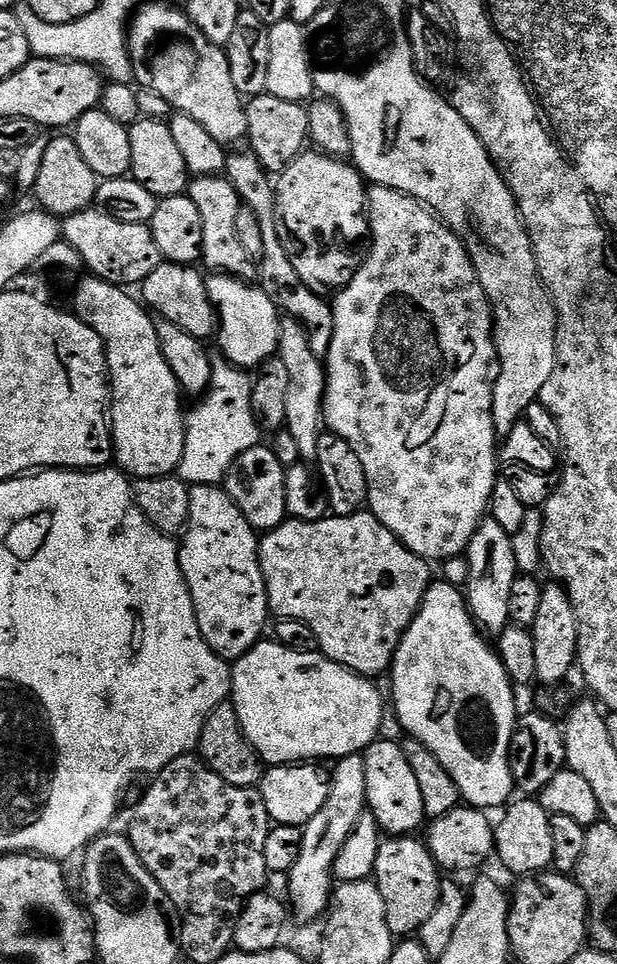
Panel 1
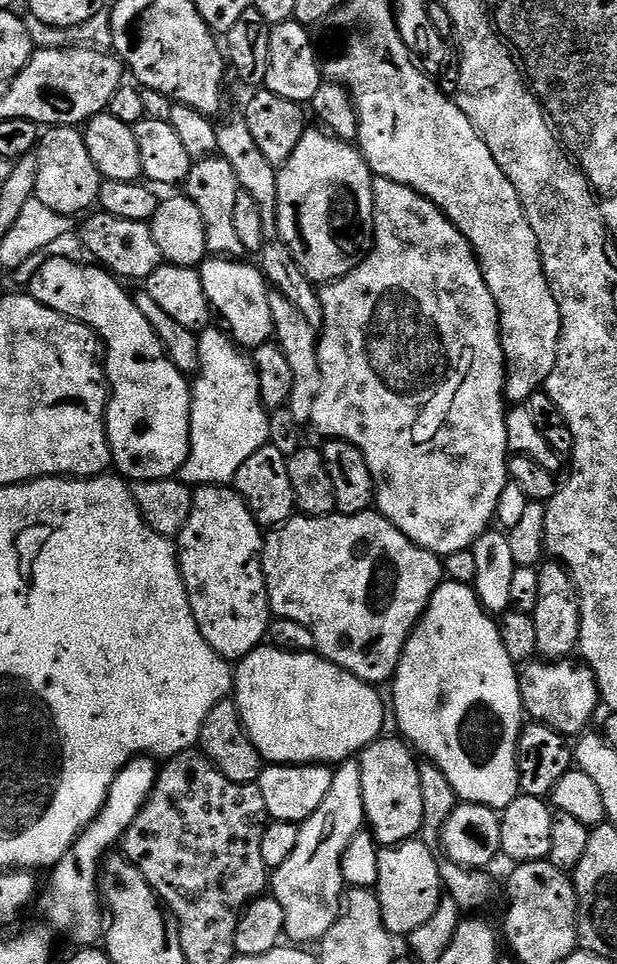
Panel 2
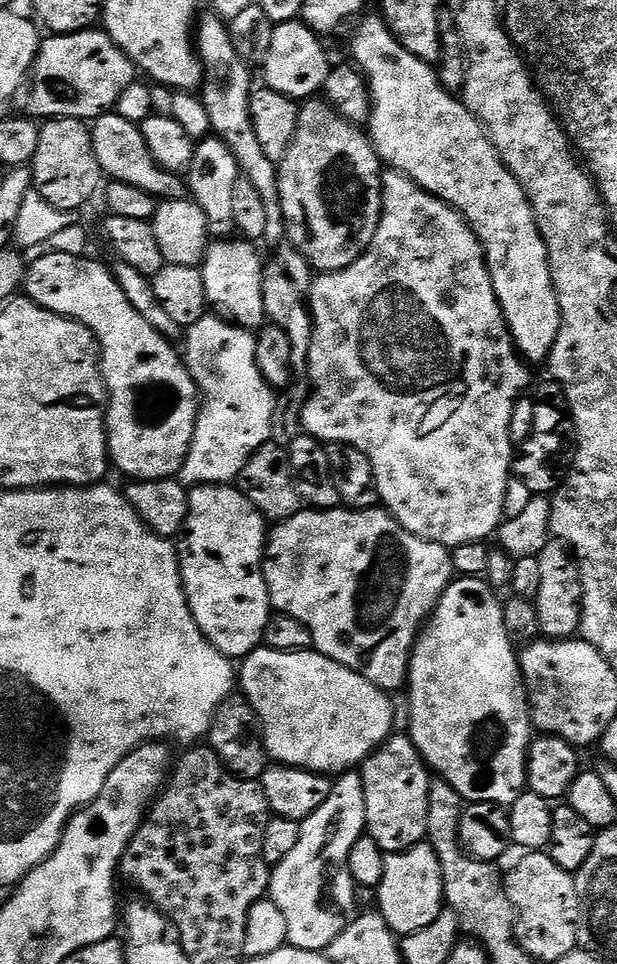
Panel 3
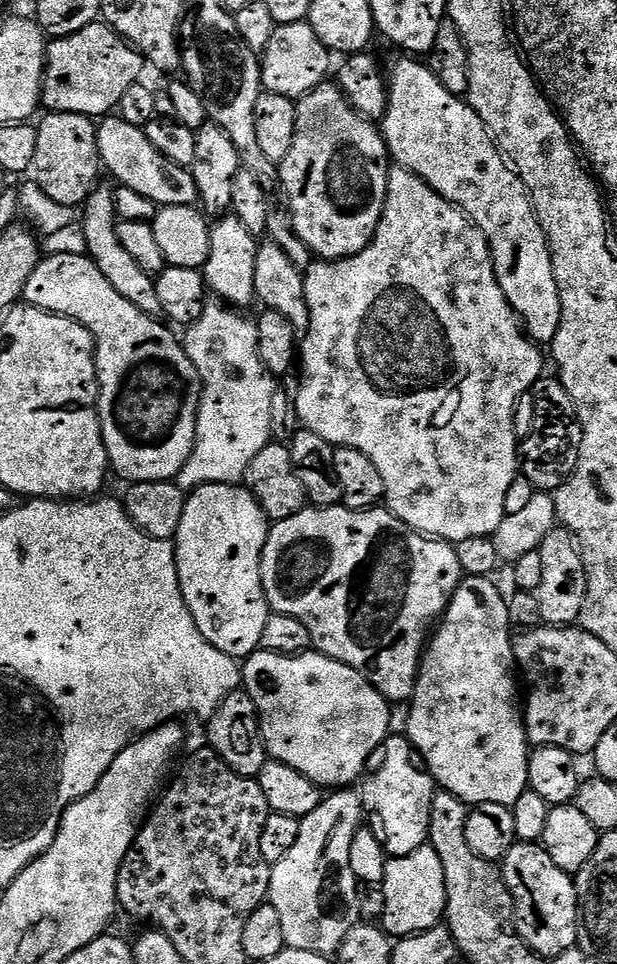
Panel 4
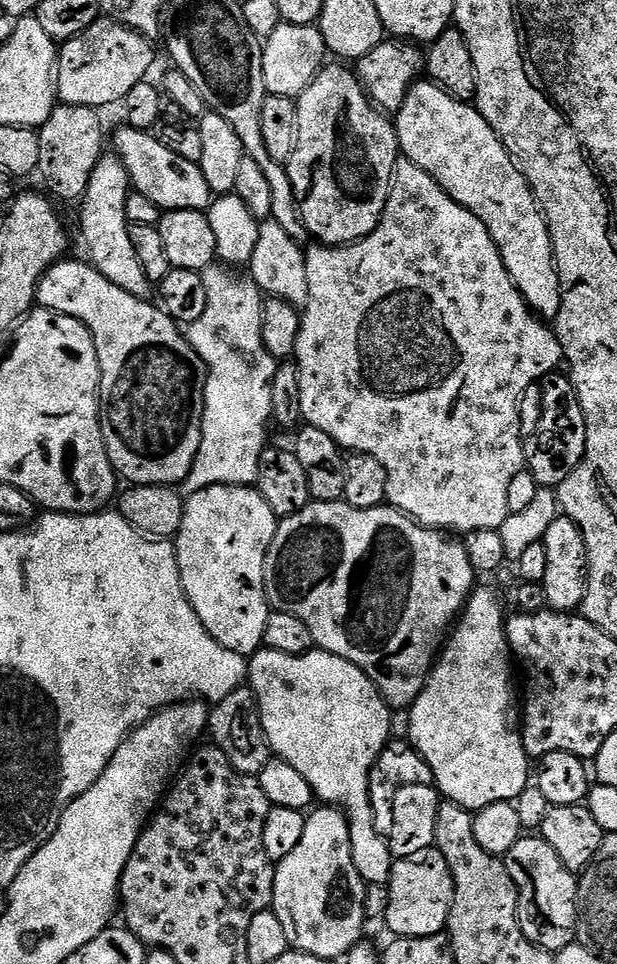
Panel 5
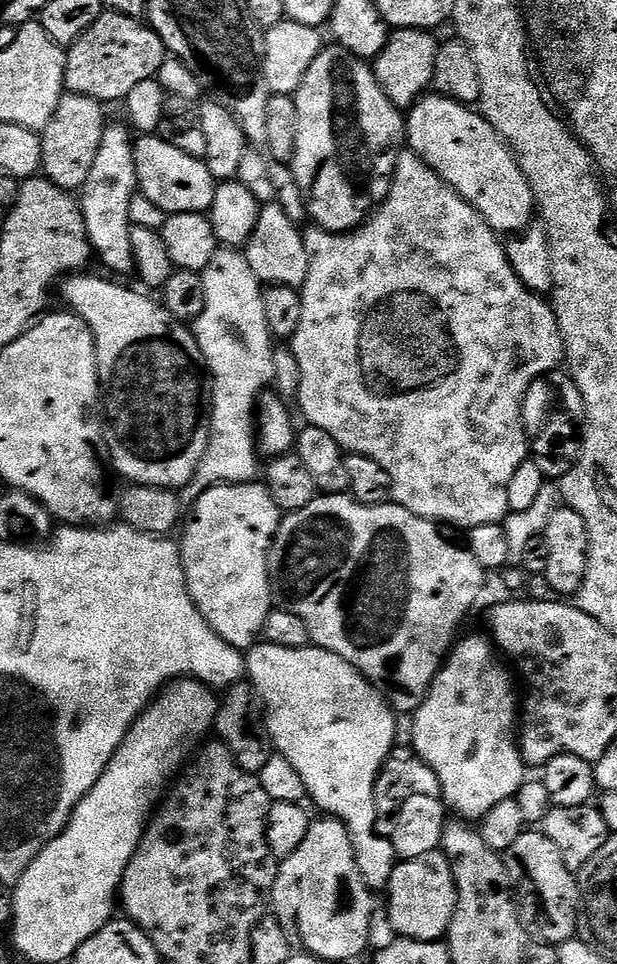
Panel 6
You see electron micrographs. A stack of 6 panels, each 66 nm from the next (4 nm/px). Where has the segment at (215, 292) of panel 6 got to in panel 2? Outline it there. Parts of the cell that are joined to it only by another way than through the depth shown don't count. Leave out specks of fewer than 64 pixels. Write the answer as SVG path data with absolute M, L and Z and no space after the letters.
M216 326L205 328L199 337L200 370L194 380L190 454L178 476L189 486L228 486L242 462L246 462L254 450L269 443L270 412L260 397L253 357L227 331L219 332Z

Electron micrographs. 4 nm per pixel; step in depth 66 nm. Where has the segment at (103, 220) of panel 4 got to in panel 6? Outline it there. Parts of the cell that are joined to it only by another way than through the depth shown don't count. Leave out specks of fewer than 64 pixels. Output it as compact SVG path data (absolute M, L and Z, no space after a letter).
M109 127L105 131L102 146L98 146L98 158L94 158L90 178L86 178L82 189L84 197L81 195L78 203L84 213L88 241L92 243L92 251L98 260L112 272L131 273L136 260L132 257L130 246L130 234L134 227L130 218L130 204L138 194L140 179L136 173L134 136L127 127L124 128Z

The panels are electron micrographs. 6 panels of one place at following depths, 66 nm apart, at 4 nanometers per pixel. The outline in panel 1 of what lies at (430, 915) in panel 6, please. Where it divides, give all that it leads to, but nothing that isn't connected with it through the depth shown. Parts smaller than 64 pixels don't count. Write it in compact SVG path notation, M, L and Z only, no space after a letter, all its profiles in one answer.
M415 835L393 836L385 839L380 845L376 859L374 879L382 894L382 902L386 902L386 926L390 926L393 937L396 938L408 938L419 933L422 922L426 922L426 918L430 918L430 914L434 914L434 906L438 906L440 897L441 869L428 849L427 843L423 839L416 839Z

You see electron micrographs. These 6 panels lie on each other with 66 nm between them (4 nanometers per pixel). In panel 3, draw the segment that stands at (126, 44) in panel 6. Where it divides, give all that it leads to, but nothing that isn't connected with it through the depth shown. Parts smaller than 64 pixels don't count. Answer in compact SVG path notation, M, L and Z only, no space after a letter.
M103 30L73 32L71 36L48 34L40 41L30 73L27 111L44 120L94 122L115 109L122 90L133 84L137 76L132 59Z

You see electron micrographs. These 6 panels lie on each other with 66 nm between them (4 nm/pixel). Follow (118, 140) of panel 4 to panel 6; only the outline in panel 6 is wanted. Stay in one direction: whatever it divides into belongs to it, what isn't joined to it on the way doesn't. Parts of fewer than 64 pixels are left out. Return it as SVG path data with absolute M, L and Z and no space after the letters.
M144 134L135 141L136 173L140 179L139 191L154 206L162 206L166 214L178 212L207 213L212 207L218 183L212 176L204 160L190 154L182 154L178 146L170 146L167 138L156 134Z

